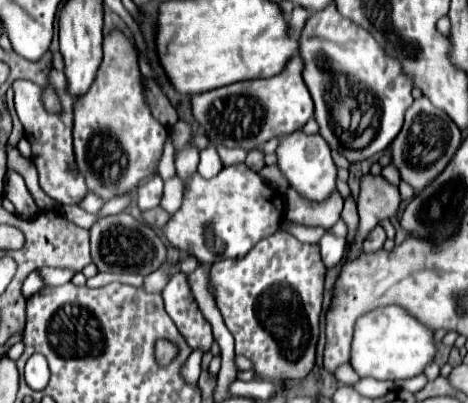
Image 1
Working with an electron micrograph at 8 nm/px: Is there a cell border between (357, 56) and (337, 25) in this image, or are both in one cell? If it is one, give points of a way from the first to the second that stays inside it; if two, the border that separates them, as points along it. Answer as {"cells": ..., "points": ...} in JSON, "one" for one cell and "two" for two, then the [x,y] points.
{"cells":"one","points":[[345,45]]}

